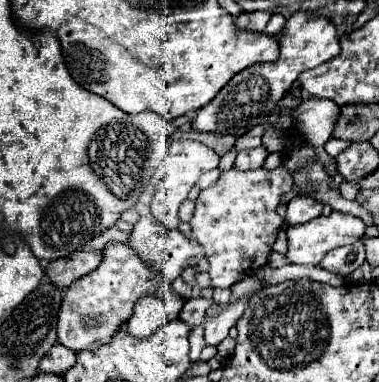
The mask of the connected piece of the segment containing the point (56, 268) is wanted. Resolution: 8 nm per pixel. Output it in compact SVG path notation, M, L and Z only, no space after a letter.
M76 251L70 257L56 259L56 261L48 263L46 275L48 275L50 281L54 281L56 287L66 289L76 279L94 271L100 265L100 261L102 261L100 251Z

